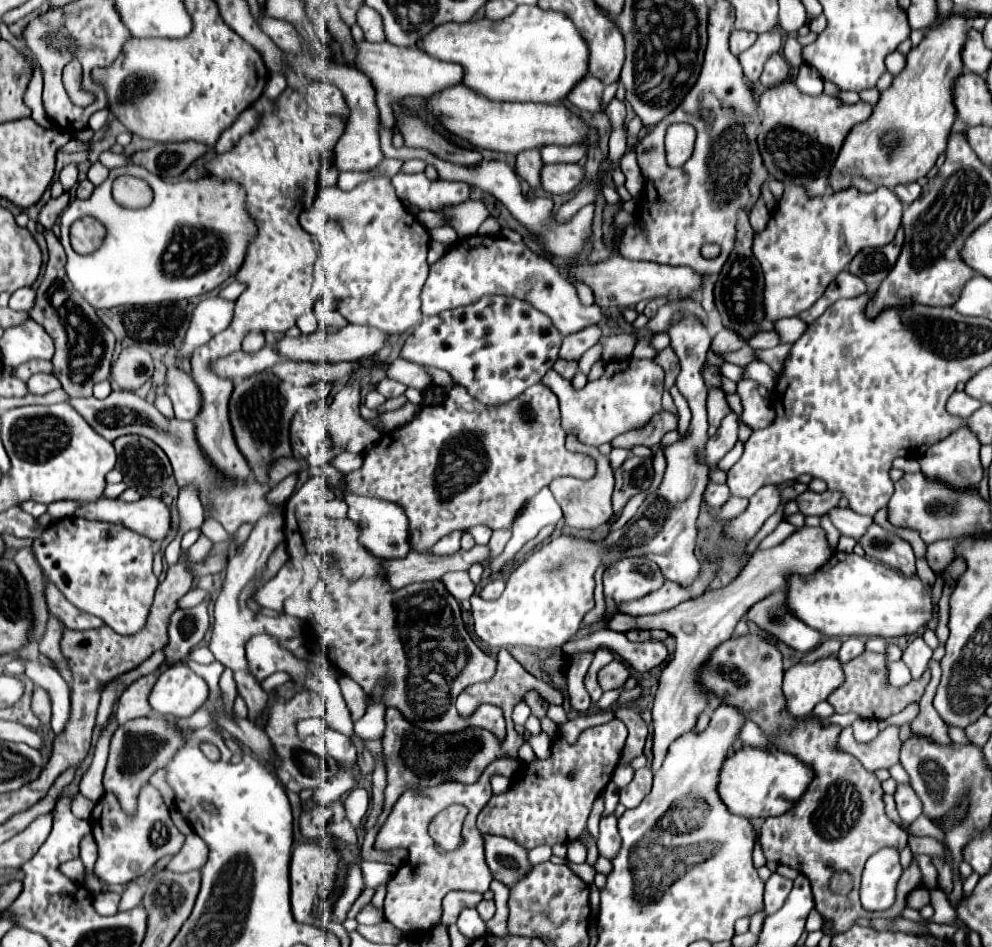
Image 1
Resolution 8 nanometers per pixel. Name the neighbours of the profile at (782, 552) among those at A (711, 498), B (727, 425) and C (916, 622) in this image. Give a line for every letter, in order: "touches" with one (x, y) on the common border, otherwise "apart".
A: apart
B: apart
C: touches (800, 574)

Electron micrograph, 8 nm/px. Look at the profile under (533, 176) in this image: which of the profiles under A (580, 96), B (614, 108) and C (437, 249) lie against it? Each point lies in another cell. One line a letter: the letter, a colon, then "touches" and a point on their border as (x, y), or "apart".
A: apart
B: apart
C: apart

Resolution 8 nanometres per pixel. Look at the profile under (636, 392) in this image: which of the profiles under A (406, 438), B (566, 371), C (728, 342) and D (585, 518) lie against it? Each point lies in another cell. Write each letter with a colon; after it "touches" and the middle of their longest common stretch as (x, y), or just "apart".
A: touches (558, 403)
B: touches (560, 374)
C: apart
D: touches (581, 441)

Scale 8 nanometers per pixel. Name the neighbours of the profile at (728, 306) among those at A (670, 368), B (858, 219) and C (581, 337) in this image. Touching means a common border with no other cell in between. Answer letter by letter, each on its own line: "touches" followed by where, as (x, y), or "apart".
A: apart
B: touches (762, 273)
C: apart

